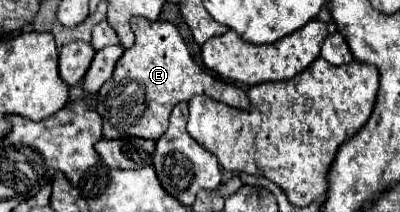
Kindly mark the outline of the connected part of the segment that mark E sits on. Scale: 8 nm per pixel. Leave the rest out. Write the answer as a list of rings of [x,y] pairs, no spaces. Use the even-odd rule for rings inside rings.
[[[133,17],[131,29],[135,33],[135,45],[131,49],[125,49],[119,57],[119,63],[115,67],[113,77],[103,83],[99,95],[97,95],[97,111],[103,119],[103,137],[105,139],[119,139],[119,137],[143,137],[143,139],[159,139],[167,131],[167,121],[171,109],[181,103],[189,101],[195,95],[205,95],[215,101],[221,101],[225,105],[237,107],[237,109],[249,109],[249,97],[243,89],[239,89],[235,83],[225,81],[221,77],[211,75],[207,69],[199,67],[185,45],[185,41],[179,35],[179,29],[173,23],[167,21],[147,21],[145,17]]]

